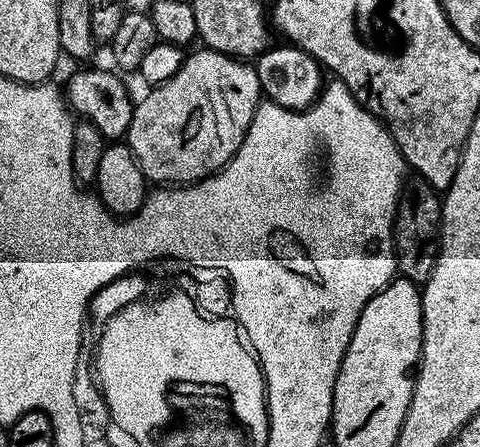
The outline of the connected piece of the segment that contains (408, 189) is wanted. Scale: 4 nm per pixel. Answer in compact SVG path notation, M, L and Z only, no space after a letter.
M415 175L404 184L399 194L399 206L395 208L395 224L391 227L391 243L395 250L395 267L400 278L412 281L417 286L424 286L433 275L439 258L439 240L443 234L443 202L440 194L428 181Z

